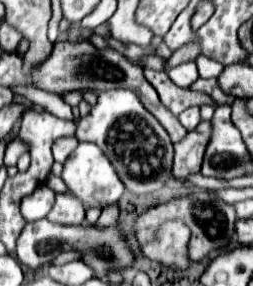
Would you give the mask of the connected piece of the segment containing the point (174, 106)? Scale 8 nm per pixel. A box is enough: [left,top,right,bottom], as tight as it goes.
[143,68,217,114]

